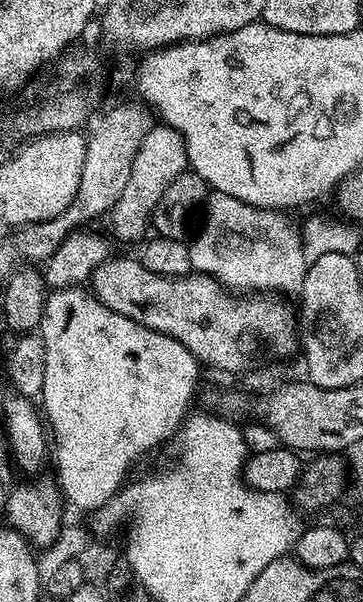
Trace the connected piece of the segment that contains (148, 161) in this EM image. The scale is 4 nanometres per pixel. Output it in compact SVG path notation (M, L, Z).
M155 124L150 128L147 136L143 136L143 144L139 144L139 152L135 152L135 160L131 160L131 176L123 188L123 196L119 196L119 200L115 200L115 204L109 209L108 233L118 243L119 241L140 243L146 237L145 229L147 231L150 229L155 204L159 204L159 196L167 192L167 184L171 184L175 176L186 173L188 166L187 148L180 134L164 124Z

